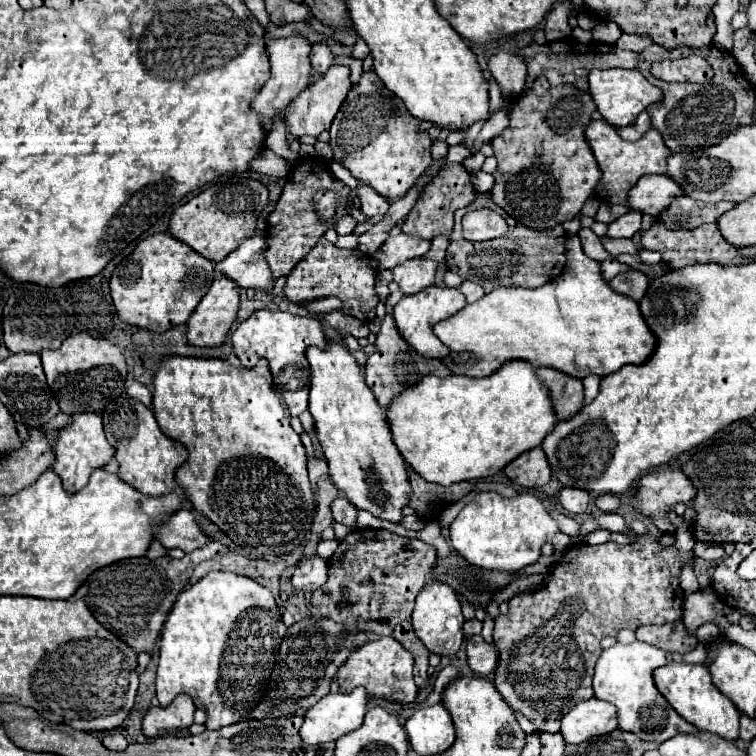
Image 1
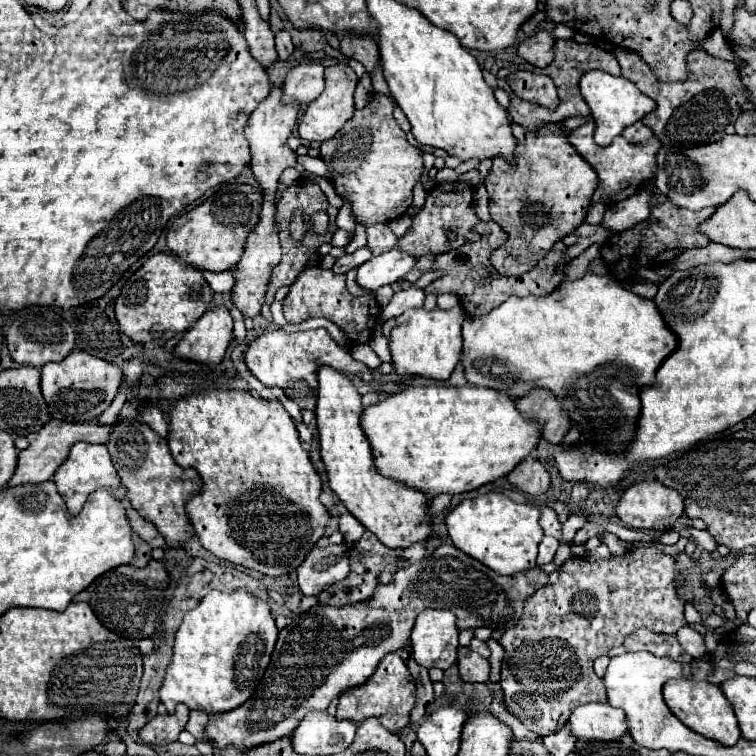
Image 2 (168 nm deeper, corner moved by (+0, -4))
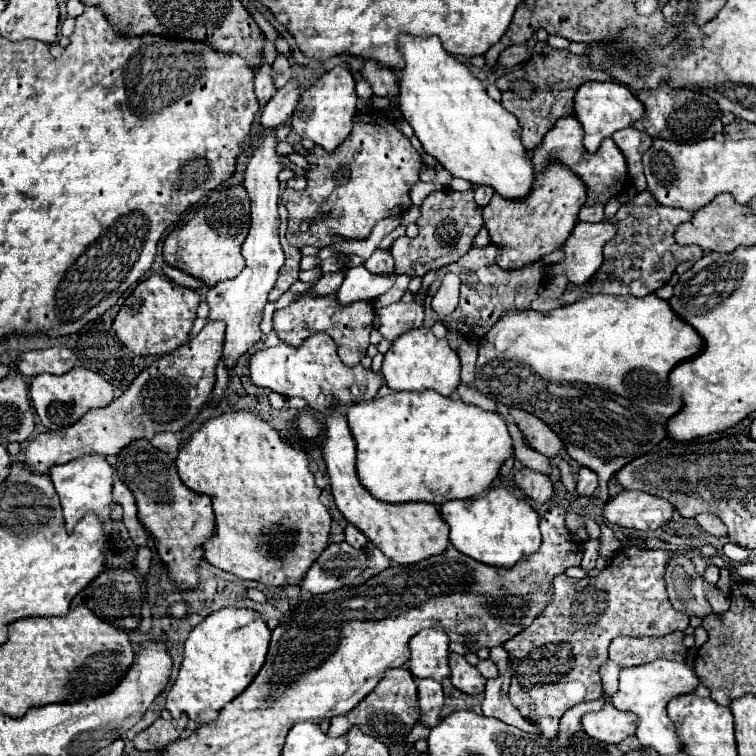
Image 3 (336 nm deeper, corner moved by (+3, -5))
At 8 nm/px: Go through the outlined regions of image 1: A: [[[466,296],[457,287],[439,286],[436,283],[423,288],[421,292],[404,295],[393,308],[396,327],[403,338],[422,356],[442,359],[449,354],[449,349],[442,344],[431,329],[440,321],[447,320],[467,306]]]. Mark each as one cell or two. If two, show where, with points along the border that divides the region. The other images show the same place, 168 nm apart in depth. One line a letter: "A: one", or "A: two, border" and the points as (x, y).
A: one

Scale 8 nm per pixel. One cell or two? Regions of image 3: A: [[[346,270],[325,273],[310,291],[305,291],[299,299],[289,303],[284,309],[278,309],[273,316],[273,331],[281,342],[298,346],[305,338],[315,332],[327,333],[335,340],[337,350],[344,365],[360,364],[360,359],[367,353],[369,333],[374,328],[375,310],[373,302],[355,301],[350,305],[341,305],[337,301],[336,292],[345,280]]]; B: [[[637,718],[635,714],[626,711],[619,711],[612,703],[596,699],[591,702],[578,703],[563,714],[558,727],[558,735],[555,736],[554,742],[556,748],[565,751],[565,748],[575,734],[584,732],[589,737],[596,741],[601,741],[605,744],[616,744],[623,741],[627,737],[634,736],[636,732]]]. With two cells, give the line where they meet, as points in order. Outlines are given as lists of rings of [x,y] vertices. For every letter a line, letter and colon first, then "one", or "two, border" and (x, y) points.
A: two, border (309, 291), (320, 294), (335, 292)
B: two, border (605, 701), (602, 707), (597, 710), (590, 710), (581, 717), (582, 731)

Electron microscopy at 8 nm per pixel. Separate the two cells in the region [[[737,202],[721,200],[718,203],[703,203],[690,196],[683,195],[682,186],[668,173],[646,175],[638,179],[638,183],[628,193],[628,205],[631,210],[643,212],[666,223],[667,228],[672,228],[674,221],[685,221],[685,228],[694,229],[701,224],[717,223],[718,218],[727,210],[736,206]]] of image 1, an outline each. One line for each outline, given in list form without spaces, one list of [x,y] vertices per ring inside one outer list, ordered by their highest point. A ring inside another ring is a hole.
[[[668,173],[646,175],[628,193],[627,206],[658,218],[679,196],[683,196],[682,186]]]
[[[679,196],[661,212],[658,220],[672,228],[674,221],[685,221],[685,228],[694,229],[701,224],[717,223],[718,218],[727,210],[736,206],[737,202],[721,200],[718,203],[703,203],[690,196]]]

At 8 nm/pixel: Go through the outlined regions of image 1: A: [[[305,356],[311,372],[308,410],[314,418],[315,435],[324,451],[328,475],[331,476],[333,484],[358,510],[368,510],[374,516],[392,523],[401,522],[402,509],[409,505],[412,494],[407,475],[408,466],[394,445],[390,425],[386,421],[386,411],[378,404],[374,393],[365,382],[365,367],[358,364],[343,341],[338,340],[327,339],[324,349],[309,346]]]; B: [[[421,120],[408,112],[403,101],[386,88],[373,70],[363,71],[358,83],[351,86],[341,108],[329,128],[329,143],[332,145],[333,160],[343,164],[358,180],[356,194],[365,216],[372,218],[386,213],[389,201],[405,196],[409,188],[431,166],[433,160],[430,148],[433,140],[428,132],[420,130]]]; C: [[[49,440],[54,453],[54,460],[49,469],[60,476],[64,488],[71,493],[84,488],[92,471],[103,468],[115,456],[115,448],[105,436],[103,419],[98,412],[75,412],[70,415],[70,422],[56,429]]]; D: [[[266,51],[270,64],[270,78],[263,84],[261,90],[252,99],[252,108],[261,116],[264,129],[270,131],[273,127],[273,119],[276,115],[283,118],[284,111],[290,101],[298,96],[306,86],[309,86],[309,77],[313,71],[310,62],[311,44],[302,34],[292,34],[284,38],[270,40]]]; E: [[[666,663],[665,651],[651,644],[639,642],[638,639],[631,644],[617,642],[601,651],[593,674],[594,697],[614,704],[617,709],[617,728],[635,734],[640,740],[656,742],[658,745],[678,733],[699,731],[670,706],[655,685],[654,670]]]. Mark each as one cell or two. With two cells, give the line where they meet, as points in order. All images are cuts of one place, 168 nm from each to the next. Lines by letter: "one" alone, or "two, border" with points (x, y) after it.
A: one
B: two, border (358, 181), (367, 183), (389, 200)
C: one
D: one
E: one

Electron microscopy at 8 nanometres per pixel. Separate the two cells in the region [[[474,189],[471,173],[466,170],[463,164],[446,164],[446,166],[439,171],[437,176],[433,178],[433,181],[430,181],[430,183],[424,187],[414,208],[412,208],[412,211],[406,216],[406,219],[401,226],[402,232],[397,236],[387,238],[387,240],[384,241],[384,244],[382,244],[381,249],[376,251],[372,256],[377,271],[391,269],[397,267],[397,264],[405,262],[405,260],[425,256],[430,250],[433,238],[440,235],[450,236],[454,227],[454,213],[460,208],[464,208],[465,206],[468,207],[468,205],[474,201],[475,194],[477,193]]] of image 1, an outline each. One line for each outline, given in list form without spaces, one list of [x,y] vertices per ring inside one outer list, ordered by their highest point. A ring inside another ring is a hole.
[[[446,164],[437,176],[424,187],[412,211],[406,216],[401,229],[406,235],[432,241],[436,236],[450,236],[454,227],[454,213],[474,201],[474,184],[471,173],[463,164]]]
[[[400,232],[397,236],[387,238],[372,259],[377,271],[391,269],[405,260],[425,256],[431,245],[432,241]]]

